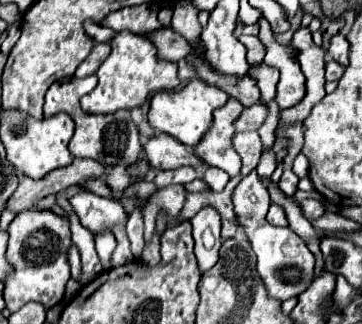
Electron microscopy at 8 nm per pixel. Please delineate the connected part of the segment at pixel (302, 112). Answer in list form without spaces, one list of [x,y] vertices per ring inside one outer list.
[[[302,27],[292,37],[292,47],[298,53],[298,61],[302,65],[304,77],[306,77],[306,97],[296,105],[296,109],[284,109],[280,115],[280,121],[304,121],[310,113],[310,109],[326,95],[324,93],[324,51],[322,47],[316,47],[312,41],[312,33],[308,27]]]

